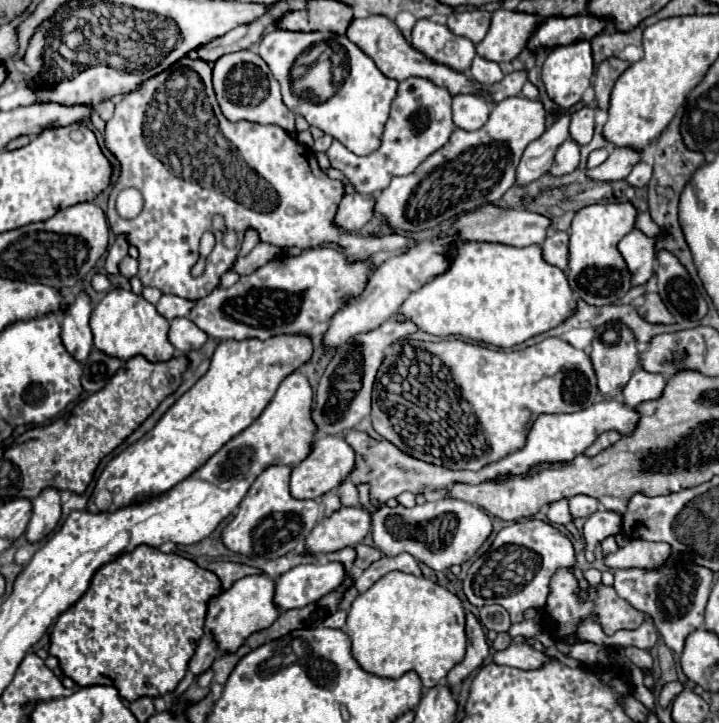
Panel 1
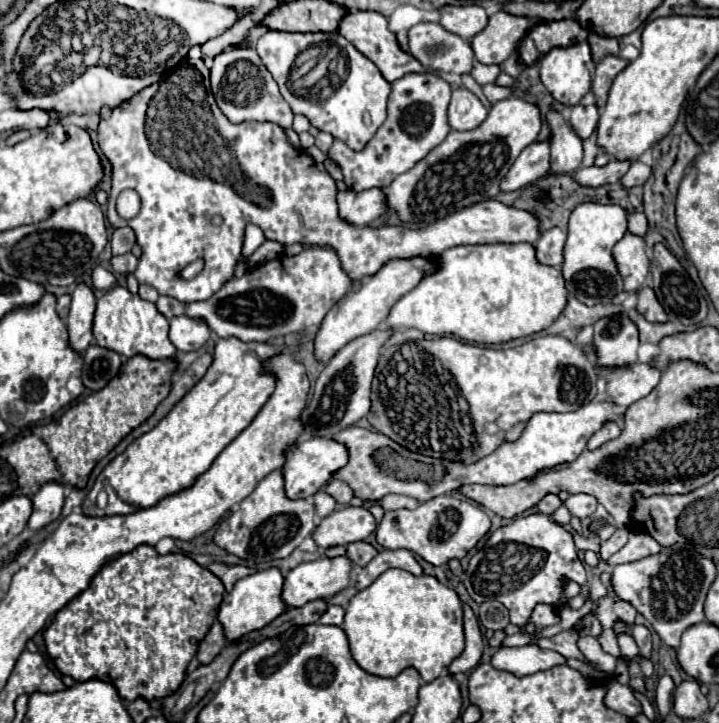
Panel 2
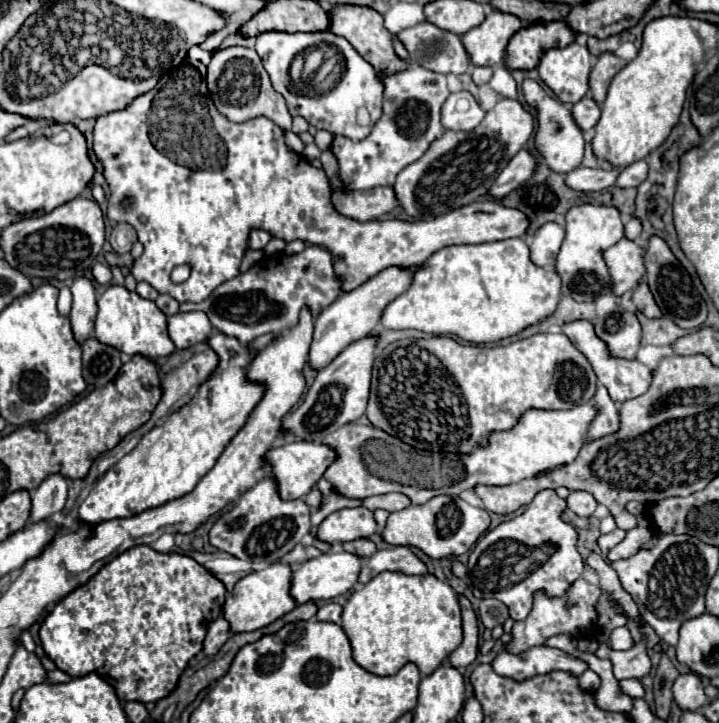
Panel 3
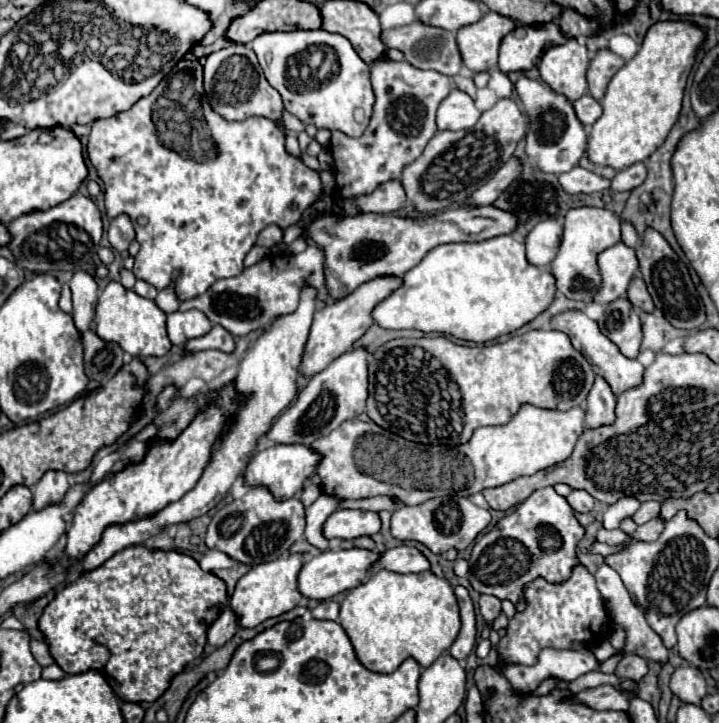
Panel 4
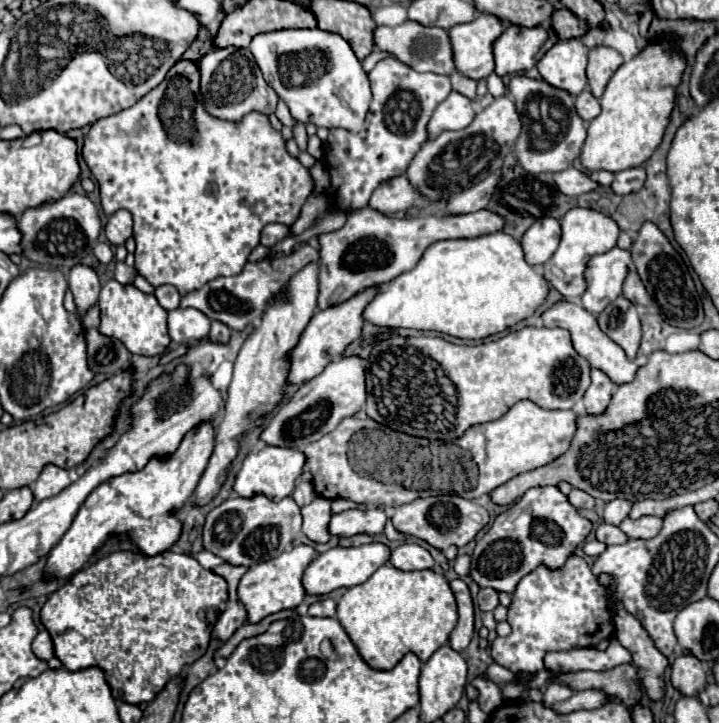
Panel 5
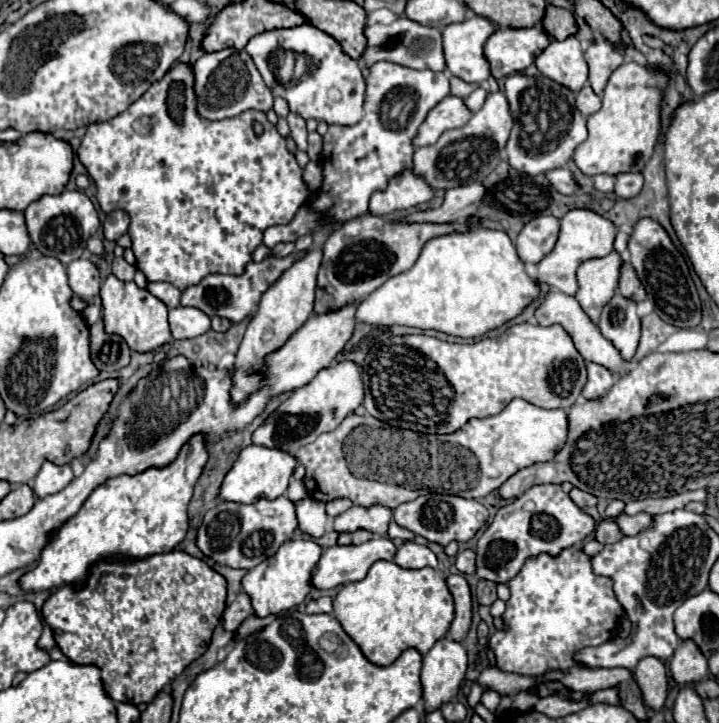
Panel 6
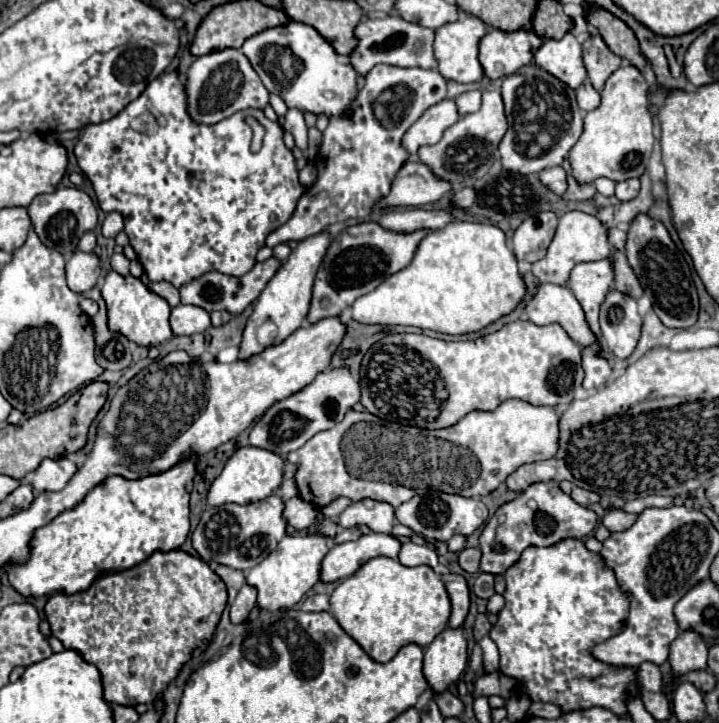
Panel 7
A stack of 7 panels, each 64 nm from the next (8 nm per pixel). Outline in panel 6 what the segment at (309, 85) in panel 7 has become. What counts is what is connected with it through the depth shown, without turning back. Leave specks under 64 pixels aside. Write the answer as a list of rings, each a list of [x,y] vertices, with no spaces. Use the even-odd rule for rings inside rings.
[[[300,24],[288,30],[268,30],[262,34],[256,34],[248,40],[246,48],[244,48],[250,58],[254,60],[258,72],[262,74],[266,86],[272,90],[274,96],[280,96],[288,102],[290,110],[300,114],[302,118],[316,118],[318,122],[324,120],[328,124],[344,124],[344,126],[352,126],[356,122],[360,122],[362,118],[362,106],[364,106],[364,78],[362,78],[362,70],[358,66],[356,60],[352,60],[350,56],[346,56],[340,48],[340,44],[328,36],[326,32],[310,26],[310,24]],[[274,50],[292,50],[296,54],[306,54],[314,60],[316,70],[312,73],[304,74],[296,85],[285,87],[276,78],[274,74],[274,66],[272,62],[272,52]]]

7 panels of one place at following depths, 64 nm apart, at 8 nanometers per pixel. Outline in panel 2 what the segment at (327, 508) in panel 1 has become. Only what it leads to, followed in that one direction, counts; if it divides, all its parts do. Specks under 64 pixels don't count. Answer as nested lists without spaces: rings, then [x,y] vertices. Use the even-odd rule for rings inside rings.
[[[318,490],[314,496],[314,506],[316,506],[316,514],[320,518],[326,518],[328,514],[332,514],[336,510],[336,500],[332,496],[328,496],[324,490]]]

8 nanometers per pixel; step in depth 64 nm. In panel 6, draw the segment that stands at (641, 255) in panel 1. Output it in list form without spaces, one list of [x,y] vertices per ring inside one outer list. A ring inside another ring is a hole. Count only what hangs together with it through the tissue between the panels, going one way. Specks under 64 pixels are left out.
[[[610,252],[604,258],[586,260],[580,264],[576,272],[578,292],[574,298],[580,302],[582,310],[590,316],[594,324],[598,324],[600,310],[610,302],[620,278],[622,258],[618,252]]]

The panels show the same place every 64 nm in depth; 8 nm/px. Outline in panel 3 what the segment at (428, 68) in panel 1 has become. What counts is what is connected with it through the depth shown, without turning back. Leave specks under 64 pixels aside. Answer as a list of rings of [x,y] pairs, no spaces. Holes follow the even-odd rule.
[[[336,4],[328,10],[330,14],[330,32],[346,38],[354,48],[356,52],[366,60],[370,62],[376,70],[380,72],[386,72],[386,74],[394,74],[394,72],[400,72],[406,66],[406,62],[402,62],[396,54],[394,54],[394,48],[392,48],[392,34],[382,26],[384,20],[382,20],[382,14],[378,14],[376,10],[372,8],[366,8],[366,6],[354,6],[354,4]]]

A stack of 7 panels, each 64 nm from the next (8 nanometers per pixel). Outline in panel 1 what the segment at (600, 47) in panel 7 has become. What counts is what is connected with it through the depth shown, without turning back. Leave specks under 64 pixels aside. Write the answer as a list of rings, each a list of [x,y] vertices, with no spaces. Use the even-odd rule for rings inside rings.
[[[606,58],[594,74],[594,90],[596,90],[596,104],[600,110],[608,110],[610,102],[610,92],[618,76],[630,66],[630,62],[620,60],[620,58]]]

